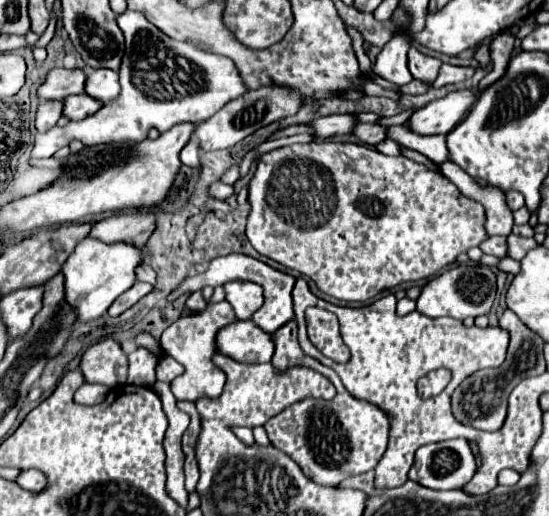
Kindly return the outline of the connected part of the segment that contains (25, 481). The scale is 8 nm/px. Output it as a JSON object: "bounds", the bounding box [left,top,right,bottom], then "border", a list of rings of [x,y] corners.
{"bounds":[17,469,47,493],"border":[[[25,469],[25,471],[19,473],[17,485],[21,485],[21,487],[27,489],[27,491],[37,493],[37,491],[45,489],[47,477],[43,477],[43,471],[39,471],[39,469]]]}

